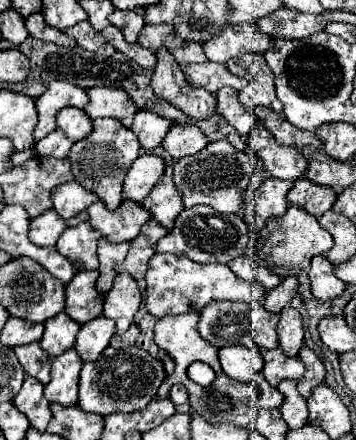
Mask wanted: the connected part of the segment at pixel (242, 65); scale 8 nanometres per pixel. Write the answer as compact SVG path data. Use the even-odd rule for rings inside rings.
M247 54L247 56L241 56L239 60L233 60L231 64L227 64L227 68L241 76L241 78L247 78L247 88L239 94L241 102L247 106L247 108L253 108L253 106L269 106L277 112L283 110L281 102L277 100L277 94L275 94L275 74L271 72L271 68L267 66L263 54Z

